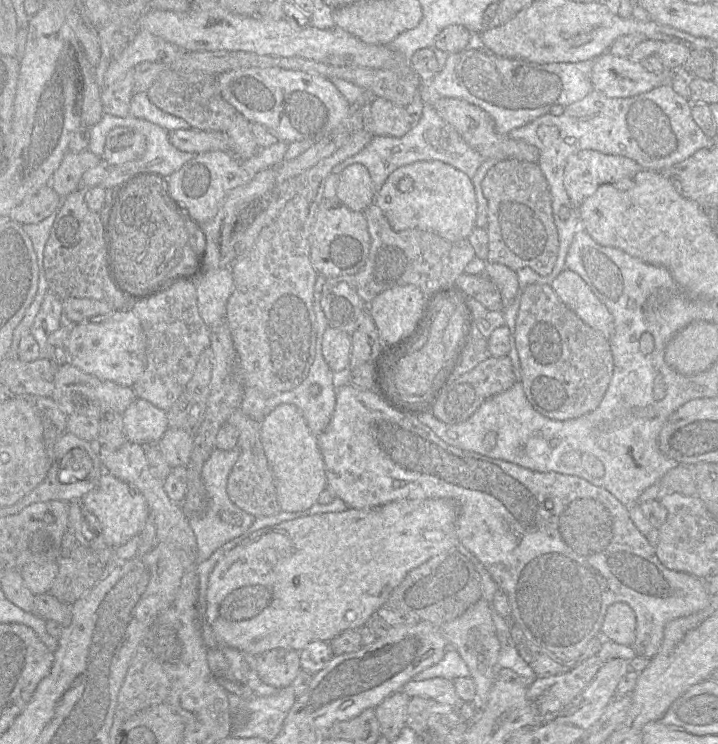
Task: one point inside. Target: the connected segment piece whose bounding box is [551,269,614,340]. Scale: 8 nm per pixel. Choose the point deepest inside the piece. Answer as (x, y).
(572, 290)

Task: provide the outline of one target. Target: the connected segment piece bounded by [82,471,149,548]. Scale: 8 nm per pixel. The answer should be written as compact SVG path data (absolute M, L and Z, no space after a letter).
M106 471L101 474L97 486L82 499L86 508L98 519L107 546L112 548L139 535L149 516L149 507L144 497L132 486Z

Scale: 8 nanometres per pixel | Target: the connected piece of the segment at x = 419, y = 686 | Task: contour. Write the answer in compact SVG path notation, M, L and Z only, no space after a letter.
M442 677L422 681L411 680L401 689L410 698L420 696L433 699L441 704L447 704L459 712L463 701L458 696L452 680Z

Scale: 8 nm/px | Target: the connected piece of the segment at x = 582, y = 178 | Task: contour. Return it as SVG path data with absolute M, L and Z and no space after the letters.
M580 150L568 157L563 173L563 184L571 203L578 209L602 184L614 184L619 190L627 190L625 183L618 182L632 180L641 169L642 167L631 158L595 150Z

